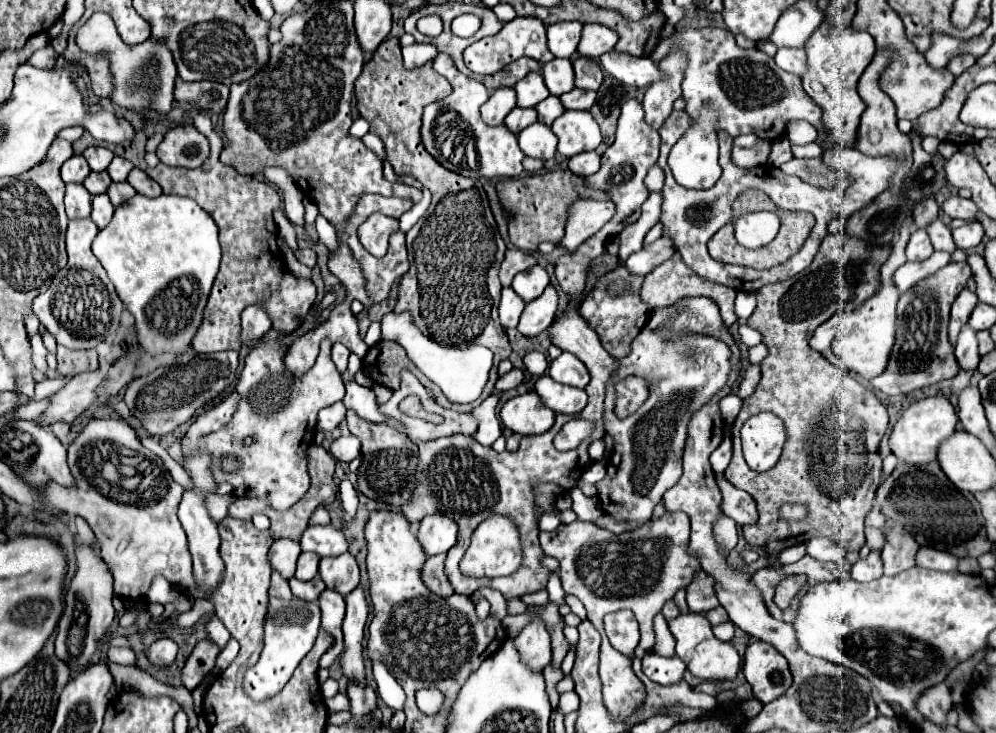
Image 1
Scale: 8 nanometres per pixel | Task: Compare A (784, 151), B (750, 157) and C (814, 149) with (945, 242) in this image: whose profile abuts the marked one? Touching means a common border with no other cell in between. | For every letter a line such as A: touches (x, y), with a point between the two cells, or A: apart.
A: apart
B: apart
C: apart

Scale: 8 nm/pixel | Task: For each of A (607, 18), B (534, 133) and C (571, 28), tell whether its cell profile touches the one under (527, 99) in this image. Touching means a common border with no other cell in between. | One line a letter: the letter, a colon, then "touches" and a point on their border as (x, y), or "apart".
A: apart
B: apart
C: apart

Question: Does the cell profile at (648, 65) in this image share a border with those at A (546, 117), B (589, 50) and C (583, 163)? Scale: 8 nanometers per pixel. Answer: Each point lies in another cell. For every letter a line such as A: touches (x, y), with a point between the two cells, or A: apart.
A: apart
B: touches (603, 53)
C: apart

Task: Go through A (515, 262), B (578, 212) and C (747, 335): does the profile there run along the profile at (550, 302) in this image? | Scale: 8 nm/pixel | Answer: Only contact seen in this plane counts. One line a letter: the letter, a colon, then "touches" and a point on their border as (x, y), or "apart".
A: apart
B: apart
C: apart

